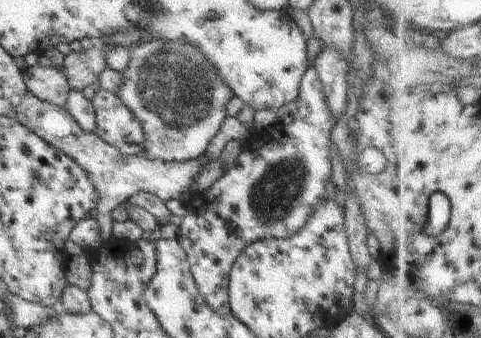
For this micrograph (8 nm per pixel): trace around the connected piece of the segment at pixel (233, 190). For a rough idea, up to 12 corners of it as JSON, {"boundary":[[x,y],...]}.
{"boundary":[[314,66],[292,123],[188,197],[192,277],[230,313],[243,249],[331,193],[335,117]]}

